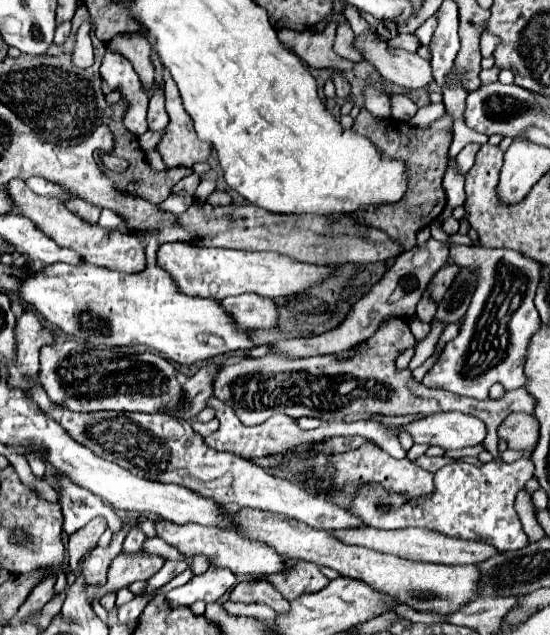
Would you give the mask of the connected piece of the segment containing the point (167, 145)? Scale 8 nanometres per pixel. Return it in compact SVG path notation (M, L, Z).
M164 68L164 88L166 88L166 112L170 116L170 122L164 130L166 132L164 138L158 144L158 152L162 154L166 166L168 168L192 166L196 162L208 160L212 146L208 142L198 140L192 118L186 114L180 92L166 68Z

